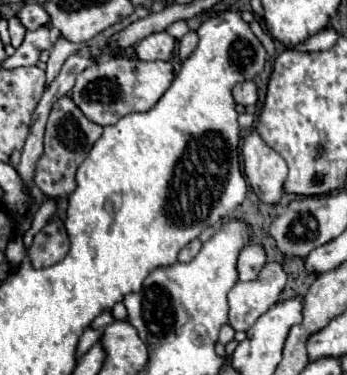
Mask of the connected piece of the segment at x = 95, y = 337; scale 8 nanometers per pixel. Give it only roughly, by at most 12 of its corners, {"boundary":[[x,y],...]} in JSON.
{"boundary":[[85,329],[79,339],[77,355],[87,353],[101,337],[99,329]]}

